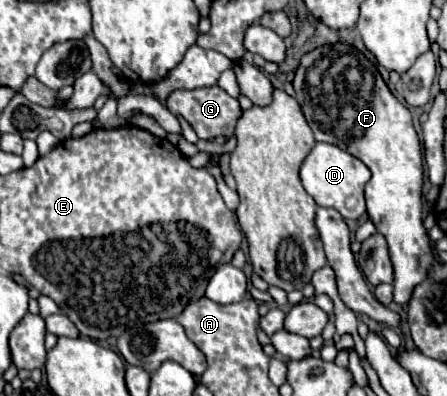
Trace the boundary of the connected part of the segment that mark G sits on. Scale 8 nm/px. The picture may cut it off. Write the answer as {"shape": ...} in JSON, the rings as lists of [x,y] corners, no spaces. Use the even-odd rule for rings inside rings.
{"shape":[[[216,85],[208,87],[208,89],[190,89],[190,91],[188,89],[176,89],[168,95],[166,107],[172,115],[184,117],[192,125],[196,135],[204,141],[210,141],[210,139],[216,139],[216,137],[230,139],[234,135],[234,125],[236,125],[238,117],[242,115],[238,101]]]}

